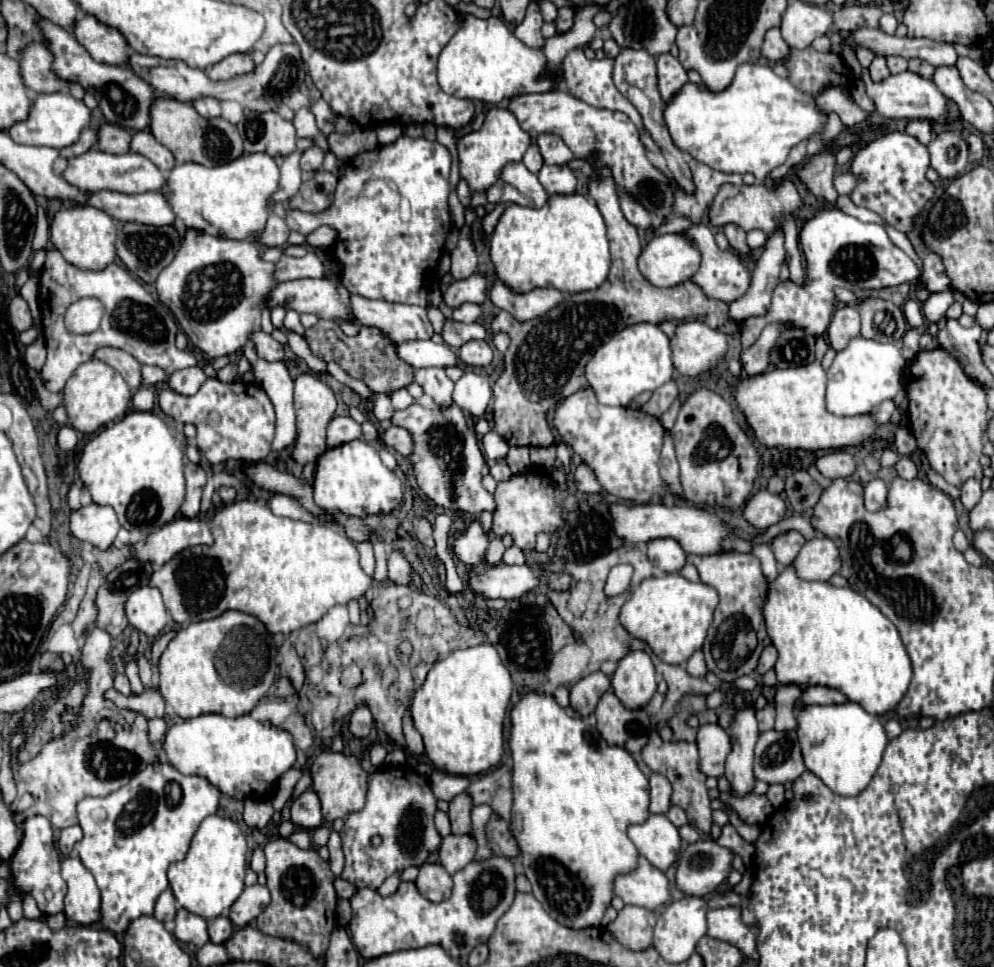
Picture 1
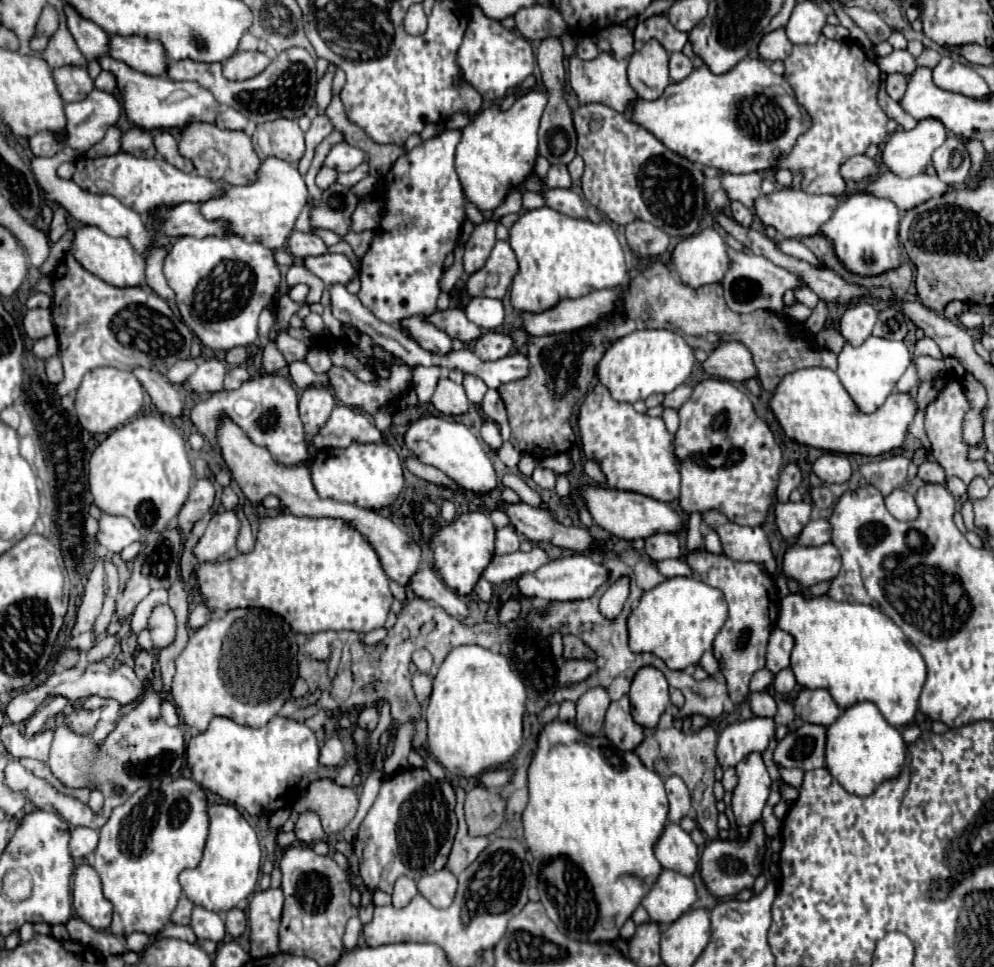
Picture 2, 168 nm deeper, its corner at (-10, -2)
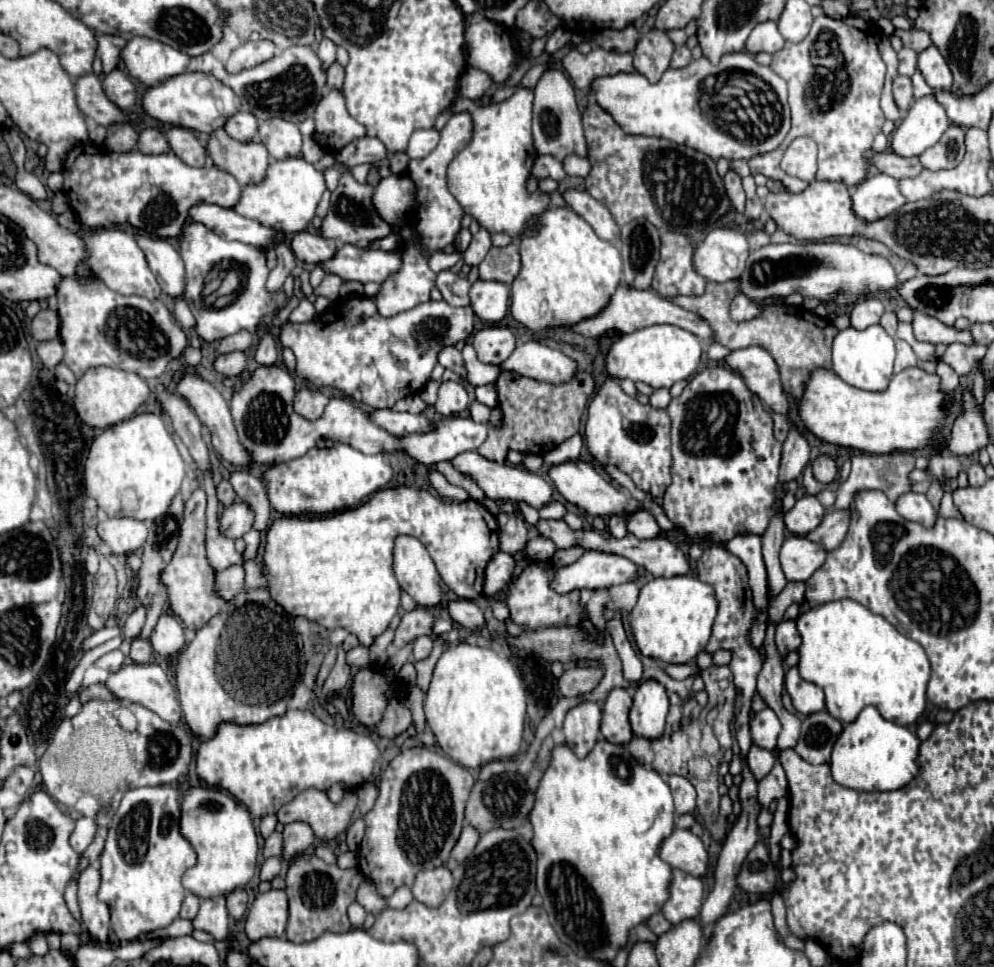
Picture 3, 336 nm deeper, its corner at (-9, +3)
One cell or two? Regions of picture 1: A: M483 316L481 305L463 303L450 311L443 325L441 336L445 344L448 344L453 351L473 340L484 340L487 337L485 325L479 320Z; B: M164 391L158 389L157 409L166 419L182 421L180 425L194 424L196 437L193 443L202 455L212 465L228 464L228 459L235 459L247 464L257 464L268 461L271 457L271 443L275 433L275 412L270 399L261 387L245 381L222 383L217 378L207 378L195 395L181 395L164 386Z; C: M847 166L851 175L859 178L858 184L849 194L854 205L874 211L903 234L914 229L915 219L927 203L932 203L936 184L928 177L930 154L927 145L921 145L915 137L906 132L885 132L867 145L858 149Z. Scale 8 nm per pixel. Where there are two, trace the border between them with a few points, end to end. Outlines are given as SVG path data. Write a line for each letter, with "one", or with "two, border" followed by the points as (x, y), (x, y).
A: two, border (448, 316), (460, 322), (477, 321)
B: one
C: one

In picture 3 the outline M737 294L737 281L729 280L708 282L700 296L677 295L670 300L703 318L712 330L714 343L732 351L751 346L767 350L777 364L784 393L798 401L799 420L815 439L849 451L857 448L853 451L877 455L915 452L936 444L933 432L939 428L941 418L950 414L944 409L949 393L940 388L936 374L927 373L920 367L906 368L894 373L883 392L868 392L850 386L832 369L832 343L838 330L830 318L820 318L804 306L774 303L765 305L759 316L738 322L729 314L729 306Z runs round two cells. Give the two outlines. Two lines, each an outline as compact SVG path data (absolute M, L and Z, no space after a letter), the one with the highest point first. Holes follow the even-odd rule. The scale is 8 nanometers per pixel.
M729 280L722 283L708 282L704 294L700 296L677 295L670 300L676 306L703 318L712 330L714 343L732 351L751 346L767 350L777 364L784 393L799 401L811 372L816 368L832 369L832 343L838 334L837 327L830 318L820 318L804 306L790 306L787 303L765 305L759 316L738 322L729 314L729 306L737 294L737 281Z
M816 368L811 372L810 379L805 383L802 399L797 404L799 420L815 439L842 446L844 449L869 454L887 454L896 451L918 451L927 446L934 446L933 432L939 428L941 418L949 416L950 412L944 409L948 391L940 388L940 379L936 374L927 373L922 368L906 368L899 373L894 373L886 390L883 392L868 392L850 386L835 375L833 369Z

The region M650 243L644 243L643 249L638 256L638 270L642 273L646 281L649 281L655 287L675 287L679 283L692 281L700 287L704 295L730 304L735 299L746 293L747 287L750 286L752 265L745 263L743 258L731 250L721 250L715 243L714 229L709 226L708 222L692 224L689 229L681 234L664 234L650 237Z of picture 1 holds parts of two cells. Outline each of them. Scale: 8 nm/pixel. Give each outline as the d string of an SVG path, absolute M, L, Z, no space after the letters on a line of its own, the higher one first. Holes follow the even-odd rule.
M701 221L701 223L692 224L681 234L698 249L701 256L699 268L689 281L698 285L704 295L730 304L746 293L747 287L750 286L753 266L745 263L743 258L734 251L719 249L715 243L714 229L709 226L708 222Z
M664 234L650 237L650 243L644 243L643 249L638 256L638 270L646 281L655 287L675 287L679 283L689 281L697 272L701 256L698 249L682 234Z

